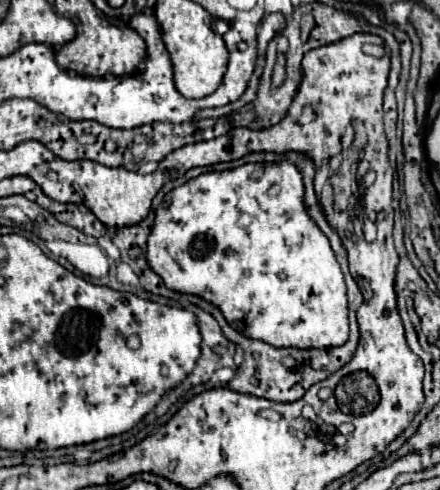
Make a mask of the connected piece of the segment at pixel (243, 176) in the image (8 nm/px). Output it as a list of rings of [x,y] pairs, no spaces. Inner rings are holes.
[[[290,162],[280,164],[244,164],[234,170],[226,172],[206,172],[200,174],[186,184],[174,188],[168,192],[162,200],[162,204],[156,208],[156,218],[152,232],[148,236],[148,250],[146,250],[148,266],[164,280],[166,288],[182,292],[182,294],[194,294],[204,298],[206,302],[214,304],[226,318],[226,322],[246,338],[262,340],[274,348],[328,348],[328,346],[342,346],[348,340],[348,302],[346,302],[346,284],[342,278],[342,270],[334,258],[334,252],[330,248],[328,238],[318,230],[318,226],[310,220],[304,208],[304,186],[300,172]],[[272,186],[280,186],[278,194],[270,196]]]

